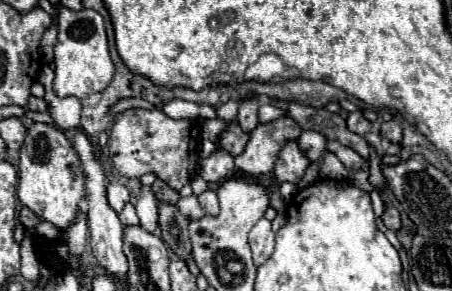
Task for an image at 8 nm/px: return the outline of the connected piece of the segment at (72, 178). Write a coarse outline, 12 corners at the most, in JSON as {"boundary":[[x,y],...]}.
{"boundary":[[33,123],[19,149],[21,205],[67,231],[83,165],[67,137]]}

